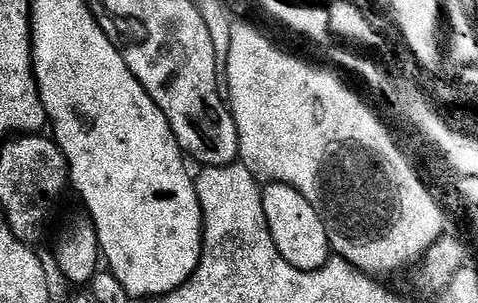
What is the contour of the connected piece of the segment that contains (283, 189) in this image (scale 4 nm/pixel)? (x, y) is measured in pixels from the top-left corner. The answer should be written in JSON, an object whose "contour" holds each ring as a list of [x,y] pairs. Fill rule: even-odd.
{"contour":[[[267,183],[263,194],[264,217],[267,219],[268,231],[285,261],[302,271],[319,271],[332,258],[331,243],[327,240],[327,230],[317,213],[317,209],[297,189],[284,183]]]}

